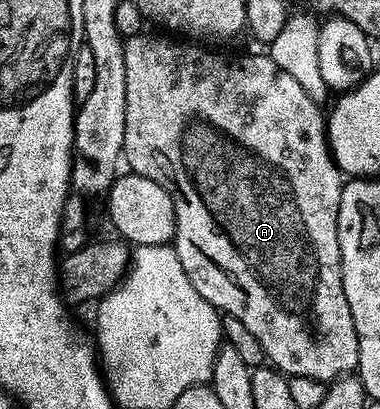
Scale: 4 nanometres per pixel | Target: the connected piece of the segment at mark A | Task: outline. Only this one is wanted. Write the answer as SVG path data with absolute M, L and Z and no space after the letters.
M145 35L129 36L124 42L124 58L126 59L126 135L124 136L123 160L131 172L142 175L146 179L154 179L154 183L166 187L166 191L174 203L174 215L176 216L174 248L178 259L182 259L182 267L186 271L190 283L194 283L194 291L198 291L198 295L202 295L202 299L209 301L221 314L227 315L227 313L229 313L234 320L241 321L241 323L244 324L245 331L260 344L261 351L272 360L269 362L289 378L297 379L296 377L309 377L312 381L328 381L324 383L332 383L335 382L332 381L335 377L340 377L343 373L352 373L359 363L358 333L354 329L354 318L350 315L349 304L346 301L346 294L343 290L342 263L340 262L338 243L339 199L342 198L342 191L346 181L340 172L340 168L332 159L331 149L328 148L326 117L322 109L320 113L321 106L313 101L310 95L306 95L306 91L302 91L298 79L294 79L294 75L286 75L286 71L282 71L282 67L278 67L278 63L274 63L271 56L244 57L241 61L231 61L230 58L223 57L220 53L211 53L210 50L203 49L203 47L208 47L200 43L188 43L192 45L183 45L180 41L167 41L164 37L144 36Z

